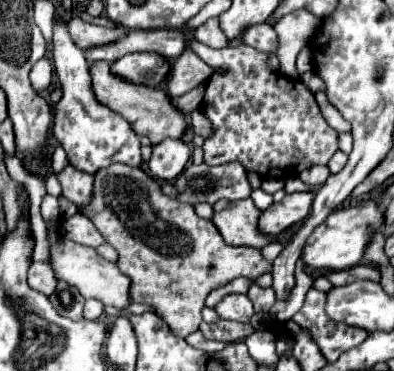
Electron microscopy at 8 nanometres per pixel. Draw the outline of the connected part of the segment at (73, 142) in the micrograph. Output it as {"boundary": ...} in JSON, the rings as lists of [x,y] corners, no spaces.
{"boundary":[[[60,16],[54,18],[52,54],[54,54],[56,76],[62,86],[62,98],[54,108],[52,134],[66,150],[70,164],[88,174],[94,174],[96,170],[110,166],[114,162],[140,166],[142,164],[140,138],[132,132],[130,124],[120,114],[96,102],[90,88],[90,74],[88,74],[88,62],[84,58],[84,52],[78,46],[74,46],[66,30],[66,18]]]}

